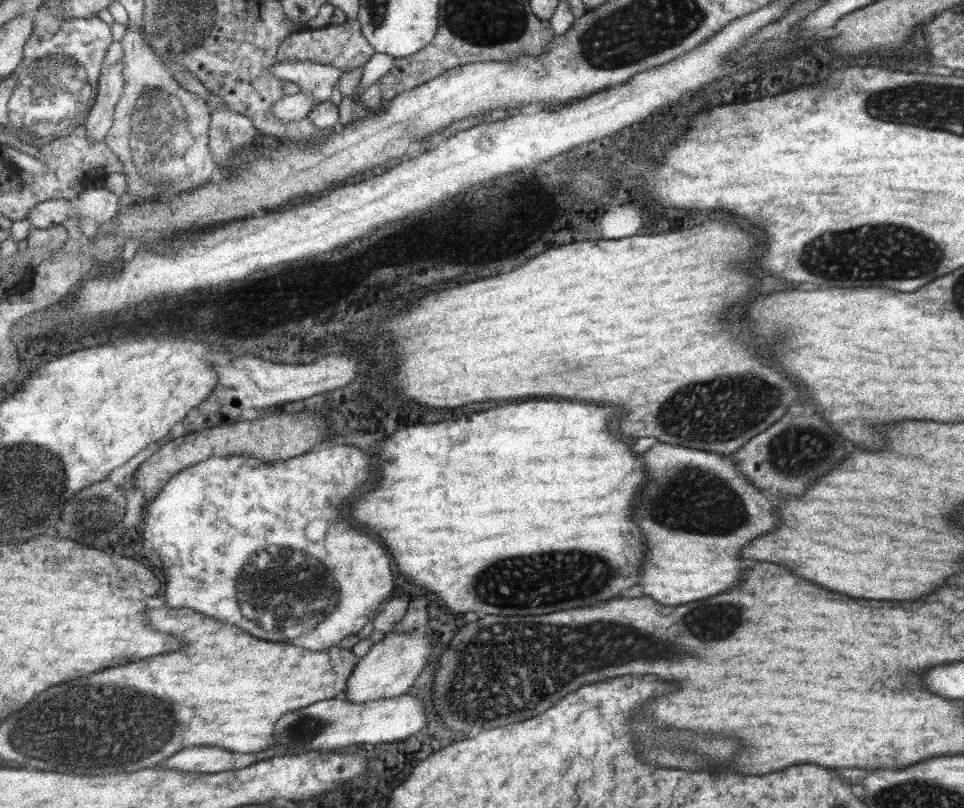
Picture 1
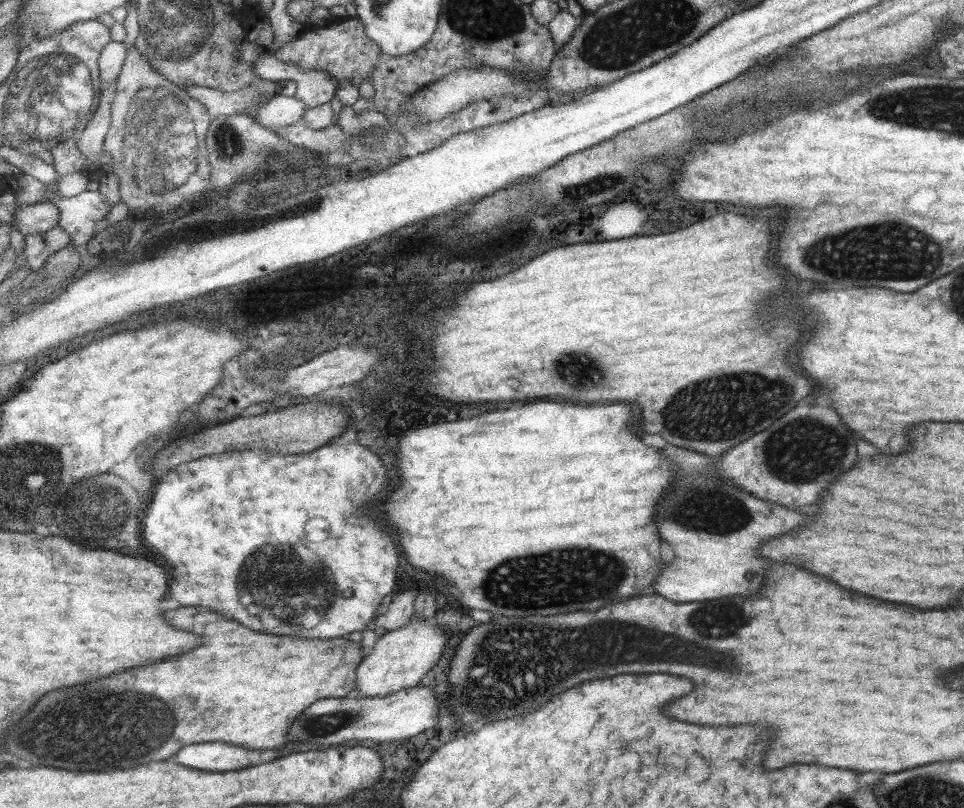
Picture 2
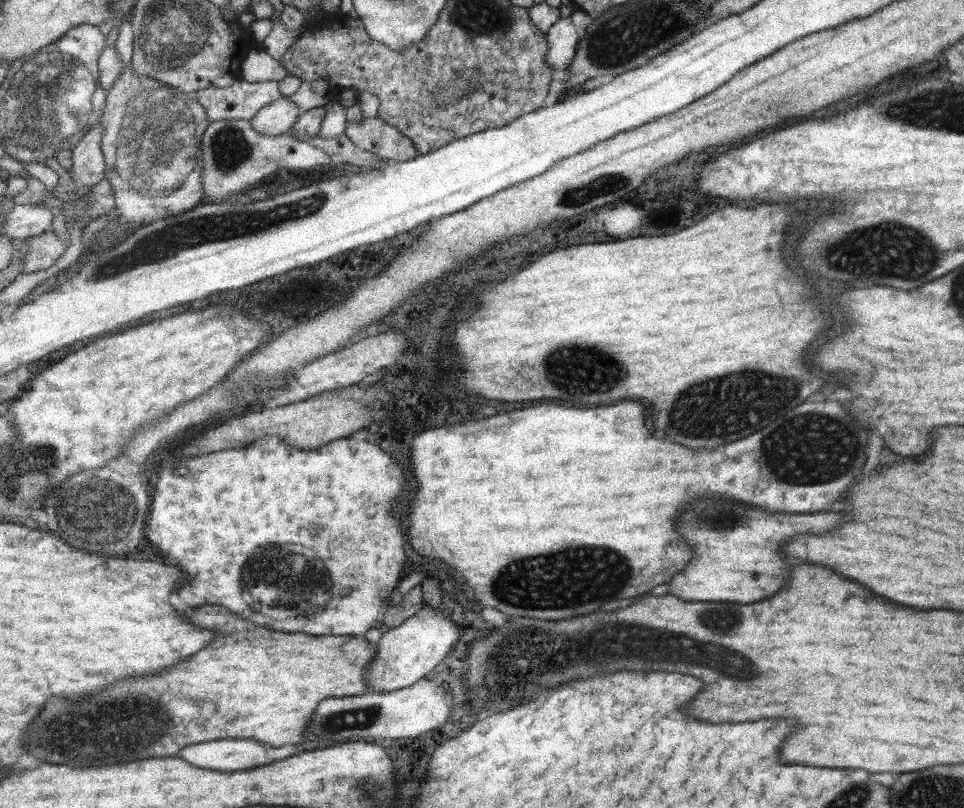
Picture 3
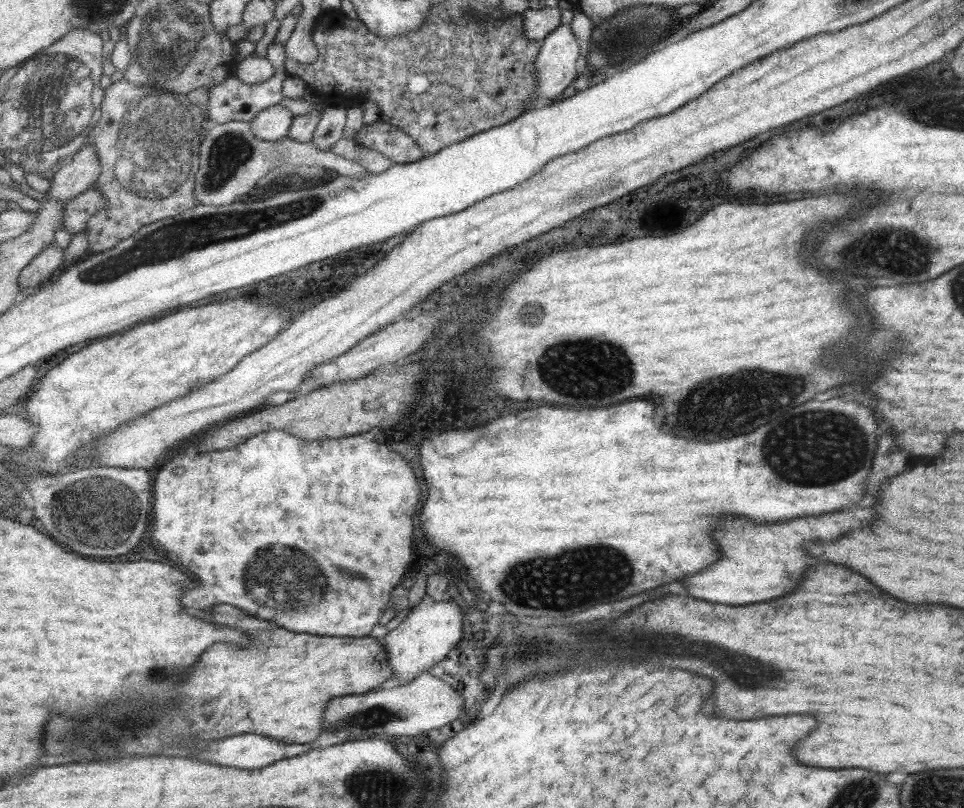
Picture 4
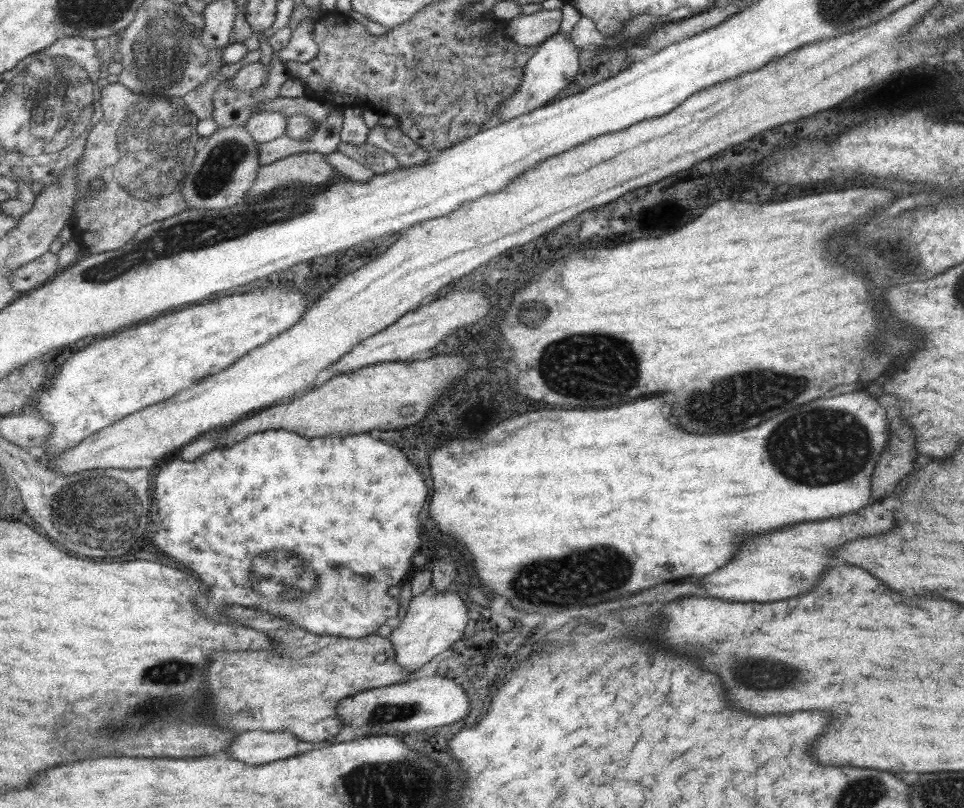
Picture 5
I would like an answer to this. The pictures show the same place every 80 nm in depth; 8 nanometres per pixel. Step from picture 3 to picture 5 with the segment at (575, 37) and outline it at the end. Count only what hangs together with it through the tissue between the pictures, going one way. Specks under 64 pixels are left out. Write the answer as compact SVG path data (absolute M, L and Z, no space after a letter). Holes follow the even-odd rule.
M560 31L557 34L547 38L543 45L538 47L538 52L535 57L527 63L525 79L521 89L517 91L515 96L509 100L502 102L498 108L499 122L513 120L522 114L530 113L532 110L537 110L542 106L547 105L549 102L556 100L563 95L563 88L575 78L577 74L577 52L578 50L573 47L569 35L565 36Z

